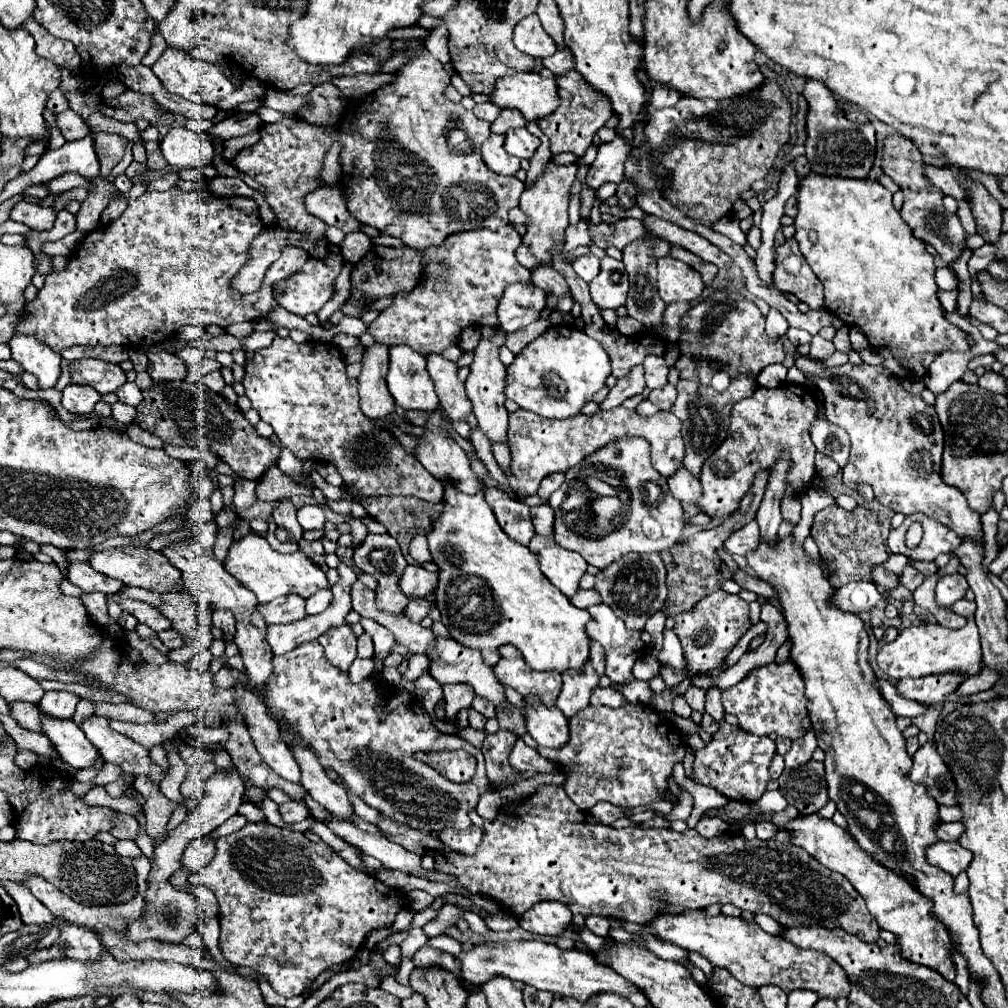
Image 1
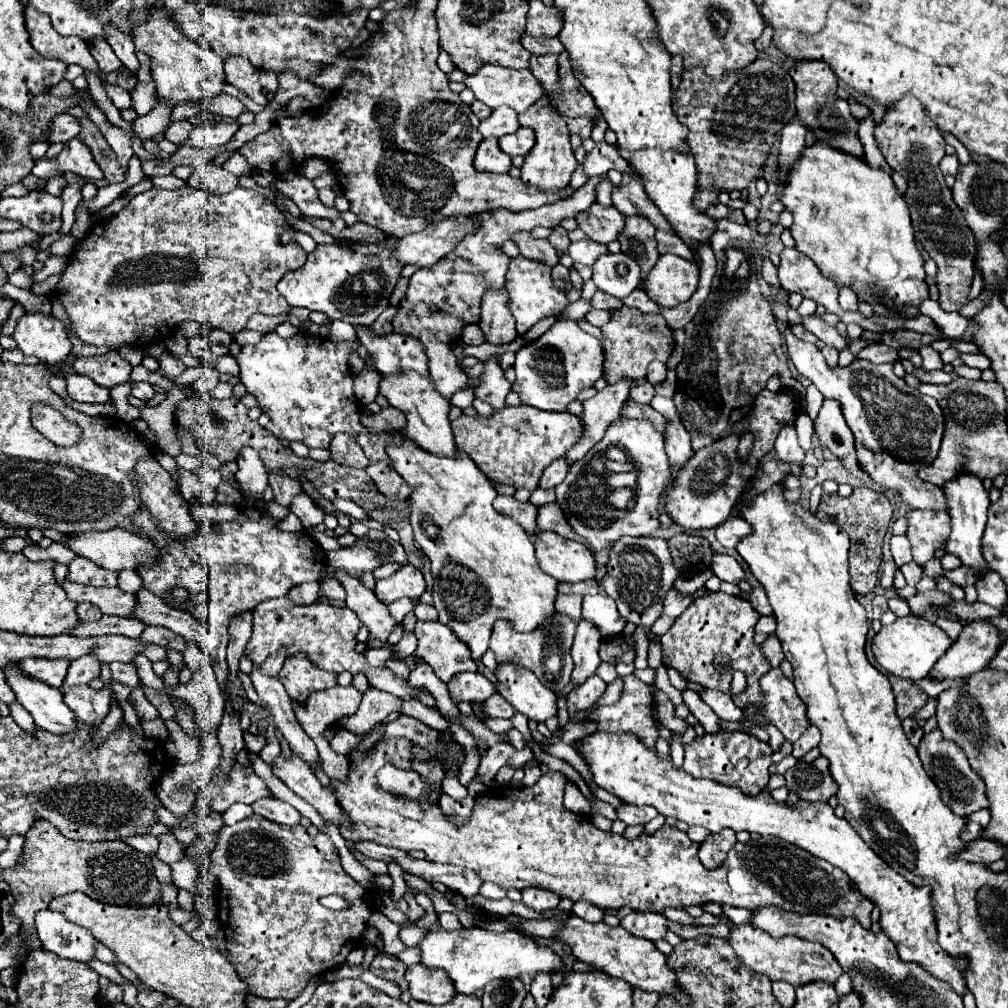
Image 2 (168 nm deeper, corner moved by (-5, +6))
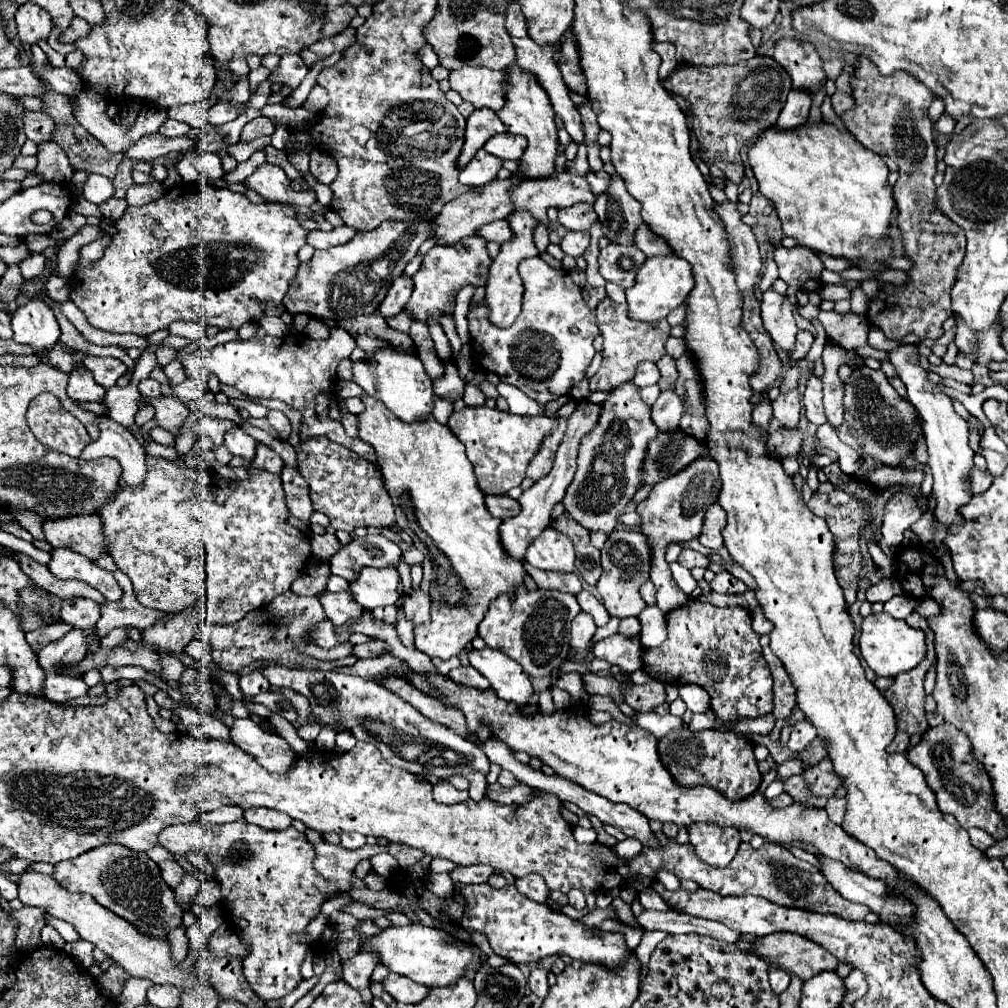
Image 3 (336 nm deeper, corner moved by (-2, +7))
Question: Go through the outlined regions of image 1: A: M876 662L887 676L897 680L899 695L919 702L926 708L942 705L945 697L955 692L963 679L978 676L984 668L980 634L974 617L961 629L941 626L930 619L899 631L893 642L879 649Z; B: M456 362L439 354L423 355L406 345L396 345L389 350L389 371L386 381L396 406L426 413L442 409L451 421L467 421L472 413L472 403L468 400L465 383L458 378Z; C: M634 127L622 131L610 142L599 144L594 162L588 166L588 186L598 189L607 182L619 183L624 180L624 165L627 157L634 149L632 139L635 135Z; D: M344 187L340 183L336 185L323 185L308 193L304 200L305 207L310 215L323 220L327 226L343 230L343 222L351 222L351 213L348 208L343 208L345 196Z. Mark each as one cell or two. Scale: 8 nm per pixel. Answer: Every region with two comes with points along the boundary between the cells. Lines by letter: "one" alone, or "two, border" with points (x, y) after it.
A: two, border (963, 678), (959, 674), (943, 673), (922, 675), (917, 678), (903, 677), (897, 680)
B: two, border (426, 355), (426, 369), (438, 398), (439, 408)
C: one
D: one

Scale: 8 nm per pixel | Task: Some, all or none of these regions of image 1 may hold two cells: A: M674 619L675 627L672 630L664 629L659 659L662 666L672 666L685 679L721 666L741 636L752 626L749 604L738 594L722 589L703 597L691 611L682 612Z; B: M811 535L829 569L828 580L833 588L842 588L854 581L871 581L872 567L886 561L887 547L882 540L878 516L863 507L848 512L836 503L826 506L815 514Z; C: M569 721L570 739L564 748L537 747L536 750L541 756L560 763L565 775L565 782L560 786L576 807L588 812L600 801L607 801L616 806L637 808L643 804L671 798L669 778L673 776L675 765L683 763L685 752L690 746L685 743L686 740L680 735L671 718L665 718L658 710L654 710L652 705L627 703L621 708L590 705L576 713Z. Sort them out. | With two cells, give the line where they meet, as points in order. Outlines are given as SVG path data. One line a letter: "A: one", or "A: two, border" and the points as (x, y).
A: two, border (671, 630), (678, 638), (683, 650), (686, 671), (691, 677)
B: one
C: one

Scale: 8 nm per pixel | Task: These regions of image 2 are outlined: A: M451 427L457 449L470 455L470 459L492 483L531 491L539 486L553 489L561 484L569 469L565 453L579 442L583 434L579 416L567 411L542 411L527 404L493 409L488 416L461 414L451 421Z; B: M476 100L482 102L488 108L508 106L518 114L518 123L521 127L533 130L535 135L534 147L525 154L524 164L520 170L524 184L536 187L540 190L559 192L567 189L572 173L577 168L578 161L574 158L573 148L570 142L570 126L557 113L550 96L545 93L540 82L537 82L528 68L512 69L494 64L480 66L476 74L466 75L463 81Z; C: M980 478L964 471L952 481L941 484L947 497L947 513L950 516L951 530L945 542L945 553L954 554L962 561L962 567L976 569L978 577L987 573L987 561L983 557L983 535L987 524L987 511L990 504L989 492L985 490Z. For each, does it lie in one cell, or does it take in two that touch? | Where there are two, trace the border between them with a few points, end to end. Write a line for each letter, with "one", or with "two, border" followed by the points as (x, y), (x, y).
A: two, border (564, 457), (556, 458), (540, 473), (537, 481), (538, 486)
B: two, border (545, 93), (531, 105), (518, 115)
C: one

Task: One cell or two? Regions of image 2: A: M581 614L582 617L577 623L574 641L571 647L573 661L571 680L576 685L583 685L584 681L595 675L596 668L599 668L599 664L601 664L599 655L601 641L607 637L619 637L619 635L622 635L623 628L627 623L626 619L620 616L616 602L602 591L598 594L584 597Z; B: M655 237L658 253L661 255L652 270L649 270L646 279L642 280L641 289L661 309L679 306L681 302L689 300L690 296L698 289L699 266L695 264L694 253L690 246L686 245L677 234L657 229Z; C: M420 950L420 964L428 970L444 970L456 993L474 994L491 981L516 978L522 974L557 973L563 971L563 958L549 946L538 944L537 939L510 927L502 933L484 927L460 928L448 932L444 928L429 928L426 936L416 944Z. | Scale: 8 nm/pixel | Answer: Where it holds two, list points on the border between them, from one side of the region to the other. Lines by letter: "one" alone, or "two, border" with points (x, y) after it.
A: two, border (581, 618), (589, 621), (603, 638)
B: two, border (661, 255), (668, 252), (688, 260), (693, 260)
C: one

